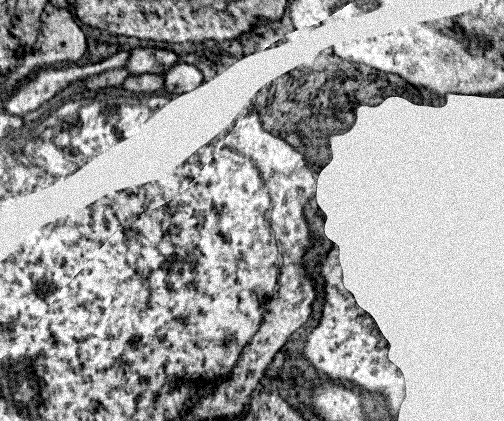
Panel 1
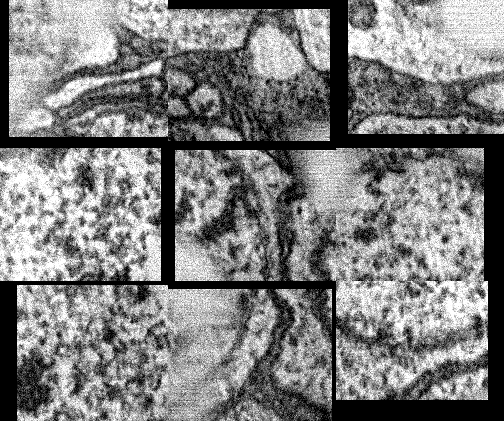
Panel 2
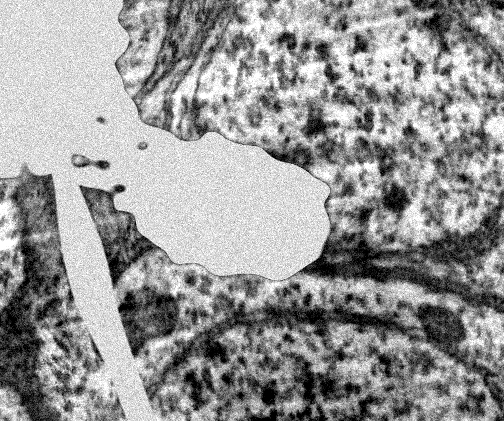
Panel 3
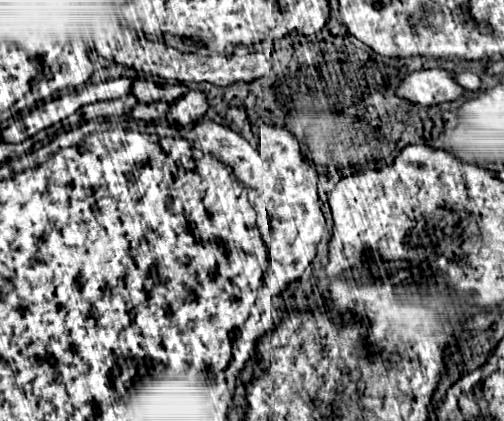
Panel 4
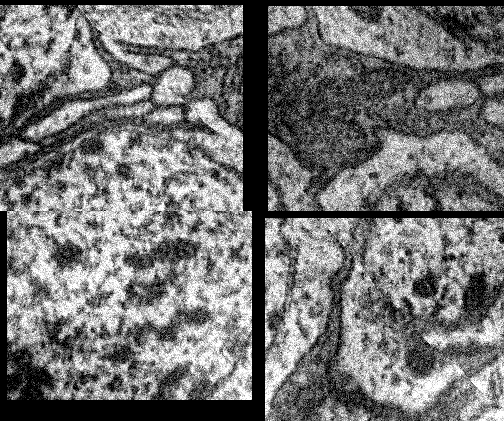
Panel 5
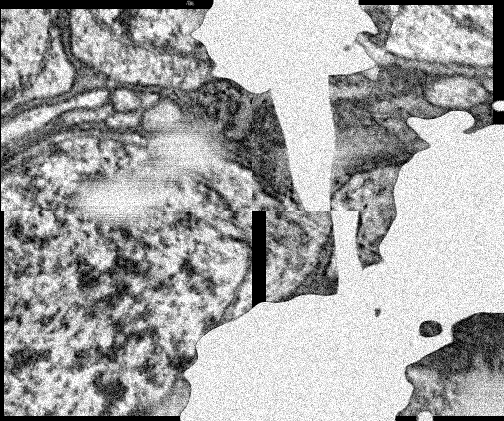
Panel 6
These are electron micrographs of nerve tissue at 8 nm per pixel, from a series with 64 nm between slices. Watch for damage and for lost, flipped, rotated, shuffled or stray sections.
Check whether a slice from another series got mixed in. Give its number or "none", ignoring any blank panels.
3

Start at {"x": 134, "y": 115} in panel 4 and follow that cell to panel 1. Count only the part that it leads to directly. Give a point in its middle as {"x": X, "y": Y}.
{"x": 151, "y": 84}

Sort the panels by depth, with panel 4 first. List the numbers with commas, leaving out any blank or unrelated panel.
4, 6, 5, 1, 2

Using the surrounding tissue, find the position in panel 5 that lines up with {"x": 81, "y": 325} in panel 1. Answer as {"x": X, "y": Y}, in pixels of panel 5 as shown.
{"x": 84, "y": 310}

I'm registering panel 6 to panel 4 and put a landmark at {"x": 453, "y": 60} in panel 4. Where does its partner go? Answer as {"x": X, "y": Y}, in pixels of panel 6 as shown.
{"x": 465, "y": 64}

